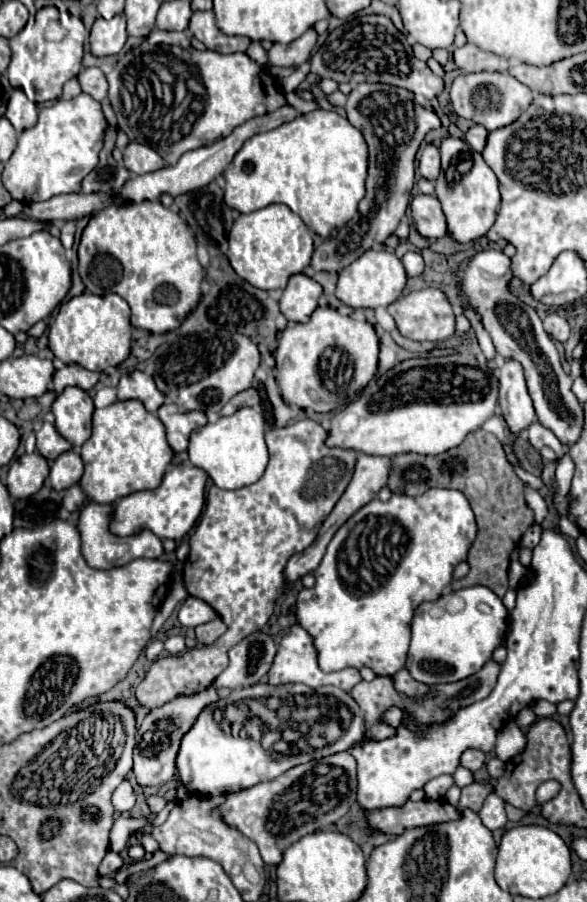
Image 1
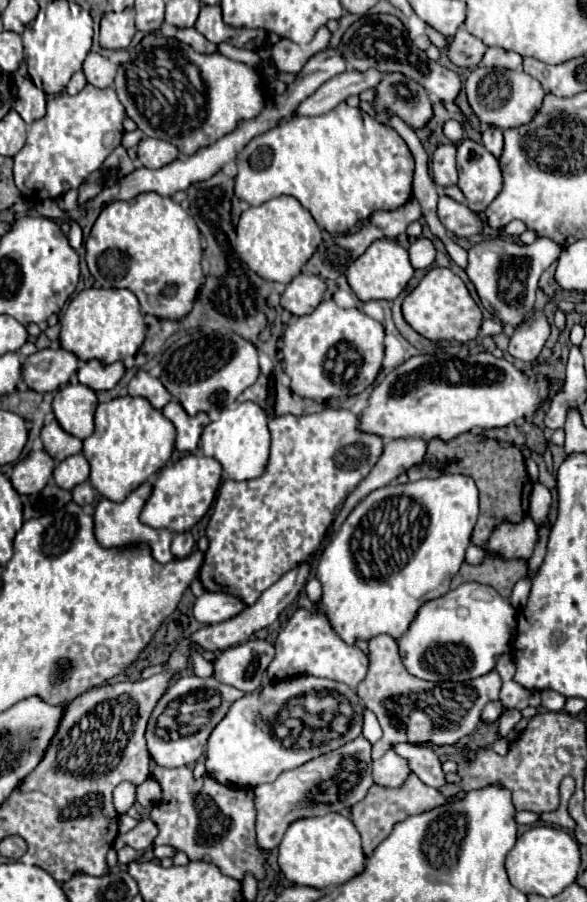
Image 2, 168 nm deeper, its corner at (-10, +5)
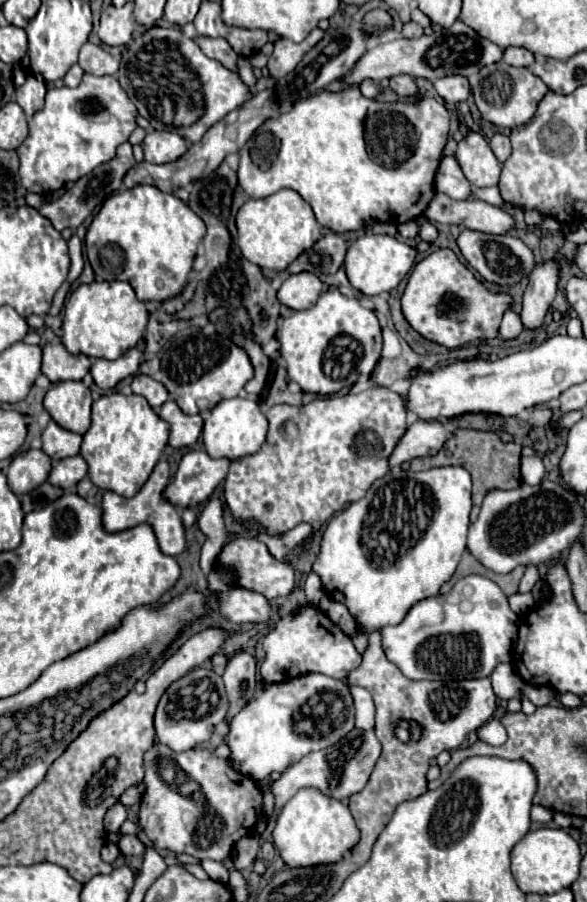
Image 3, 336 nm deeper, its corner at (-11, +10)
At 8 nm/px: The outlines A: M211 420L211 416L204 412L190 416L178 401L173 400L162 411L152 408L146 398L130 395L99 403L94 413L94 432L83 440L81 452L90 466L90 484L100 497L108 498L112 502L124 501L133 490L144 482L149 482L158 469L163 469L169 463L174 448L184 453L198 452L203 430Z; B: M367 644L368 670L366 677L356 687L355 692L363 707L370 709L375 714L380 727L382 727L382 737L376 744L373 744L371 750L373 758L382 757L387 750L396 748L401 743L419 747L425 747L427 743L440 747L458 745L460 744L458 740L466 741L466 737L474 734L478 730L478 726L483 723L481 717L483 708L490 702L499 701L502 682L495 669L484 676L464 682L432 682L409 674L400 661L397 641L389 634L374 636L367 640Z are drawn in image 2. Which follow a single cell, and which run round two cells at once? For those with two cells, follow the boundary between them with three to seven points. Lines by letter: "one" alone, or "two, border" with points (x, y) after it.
A: two, border (162, 411), (161, 413), (175, 428), (175, 440), (173, 443), (175, 447)
B: one

